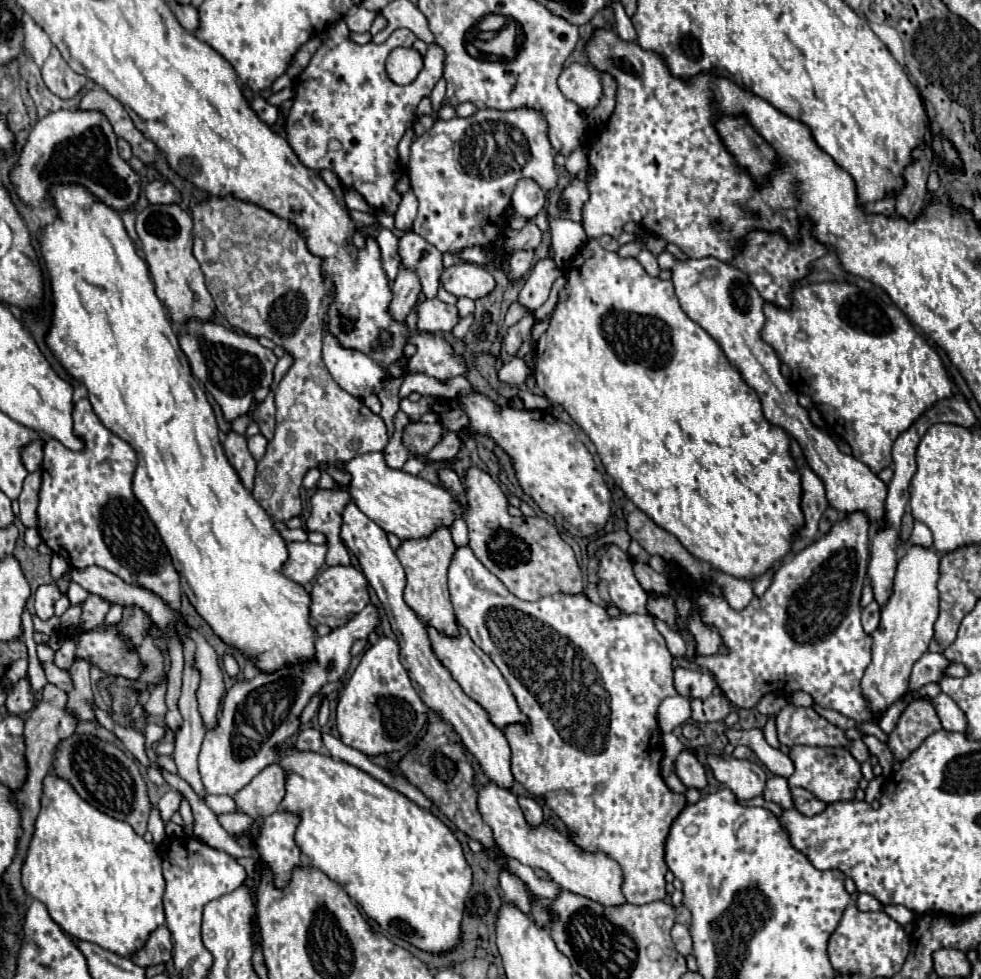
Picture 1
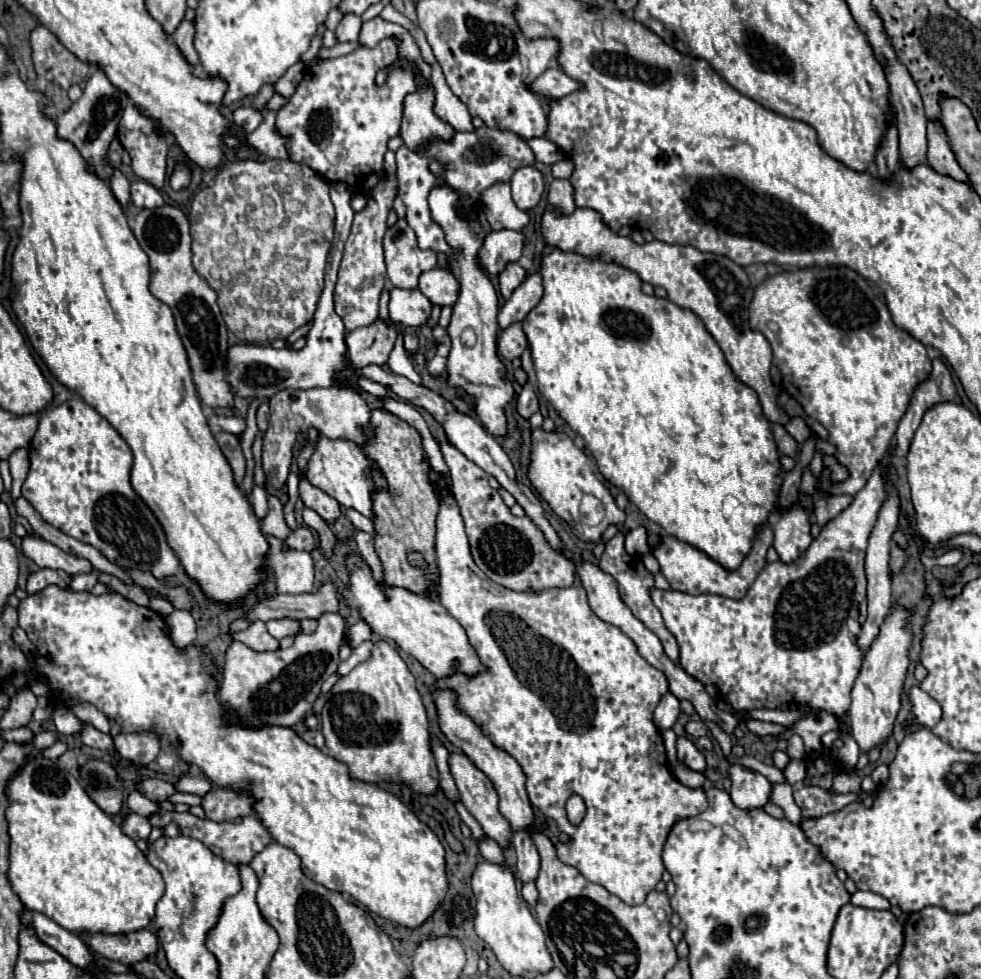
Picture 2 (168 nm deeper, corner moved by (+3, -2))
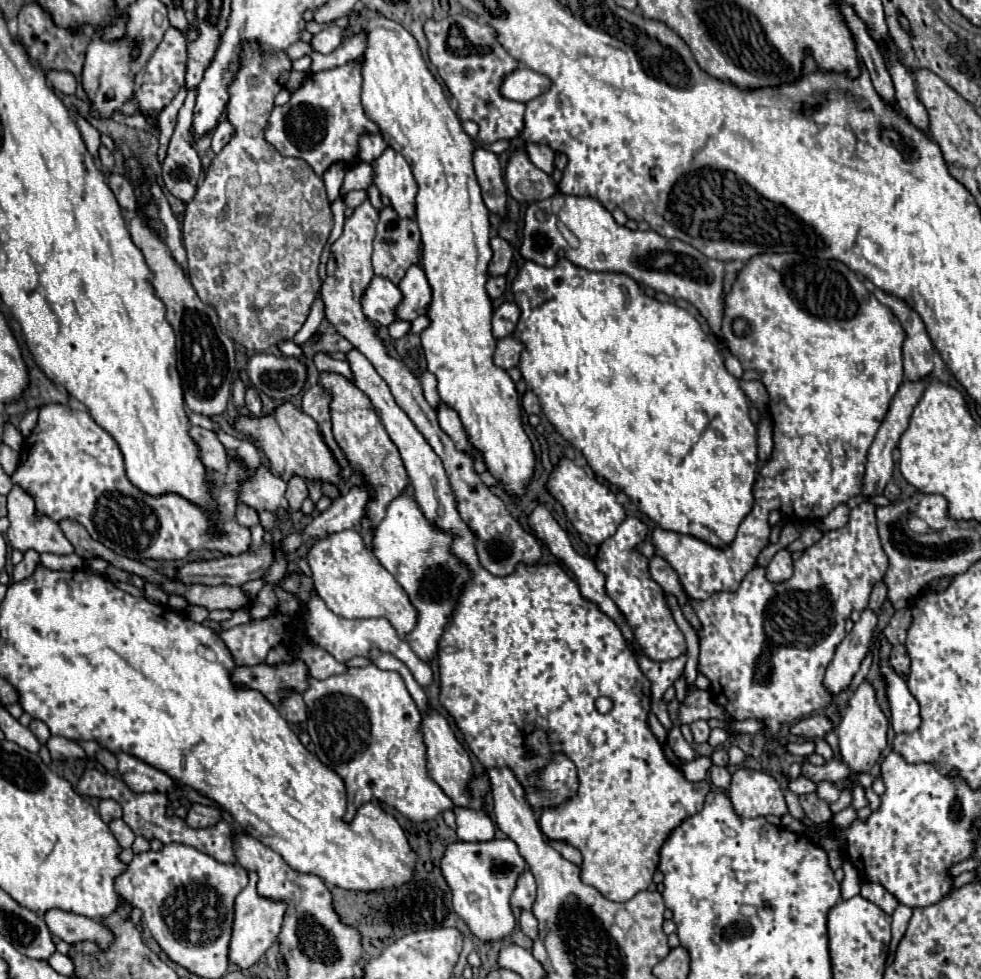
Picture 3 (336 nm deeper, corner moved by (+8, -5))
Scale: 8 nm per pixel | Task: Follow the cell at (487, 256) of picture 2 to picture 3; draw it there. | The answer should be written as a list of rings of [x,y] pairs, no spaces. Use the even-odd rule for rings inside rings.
[[[495,236],[491,238],[491,250],[493,250],[493,258],[489,264],[489,276],[503,276],[509,270],[511,264],[511,246],[507,240]]]

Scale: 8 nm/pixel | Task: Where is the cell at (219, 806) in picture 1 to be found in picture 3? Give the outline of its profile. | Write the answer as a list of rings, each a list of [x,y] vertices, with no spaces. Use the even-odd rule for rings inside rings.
[[[101,800],[98,813],[101,819],[108,824],[111,820],[122,817],[122,808],[115,800]]]

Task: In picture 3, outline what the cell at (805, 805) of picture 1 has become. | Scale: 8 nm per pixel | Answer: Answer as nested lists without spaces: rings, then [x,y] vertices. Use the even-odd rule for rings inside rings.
[[[803,794],[803,796],[799,796],[799,800],[801,800],[801,806],[811,822],[821,824],[821,822],[829,822],[833,818],[829,804],[823,802],[817,794]]]

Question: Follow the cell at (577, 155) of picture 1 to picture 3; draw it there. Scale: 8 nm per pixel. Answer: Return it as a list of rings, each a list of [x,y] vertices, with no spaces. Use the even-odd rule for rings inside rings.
[[[527,144],[527,154],[531,158],[531,162],[541,168],[545,174],[551,174],[555,170],[555,164],[553,164],[553,158],[555,158],[555,152],[545,146],[545,144]]]

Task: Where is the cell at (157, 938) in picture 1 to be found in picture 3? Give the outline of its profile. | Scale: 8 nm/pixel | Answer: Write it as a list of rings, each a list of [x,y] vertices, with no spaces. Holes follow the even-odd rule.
[[[53,908],[43,914],[43,920],[47,922],[47,928],[53,936],[59,936],[69,944],[81,940],[97,940],[99,946],[111,944],[111,932],[103,930],[103,926],[93,918]]]

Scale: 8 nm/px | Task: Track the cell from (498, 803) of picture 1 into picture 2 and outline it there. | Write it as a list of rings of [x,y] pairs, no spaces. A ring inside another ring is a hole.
[[[454,753],[454,755],[450,755],[448,763],[450,763],[450,773],[456,781],[456,787],[458,787],[460,799],[462,799],[462,805],[476,817],[476,821],[482,825],[484,833],[492,841],[496,841],[502,849],[506,849],[512,843],[512,827],[510,827],[508,819],[498,811],[498,793],[496,793],[492,781],[480,769],[476,769],[474,763],[466,755]]]

